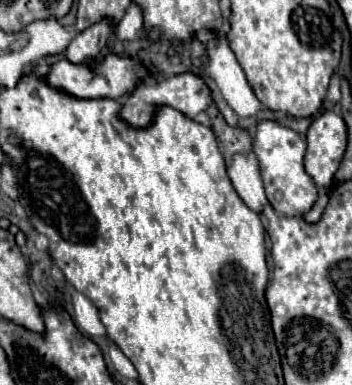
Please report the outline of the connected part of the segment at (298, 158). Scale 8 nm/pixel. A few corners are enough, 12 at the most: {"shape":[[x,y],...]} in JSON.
{"shape":[[258,123],[254,153],[278,213],[306,215],[318,189],[304,169],[306,141]]}

